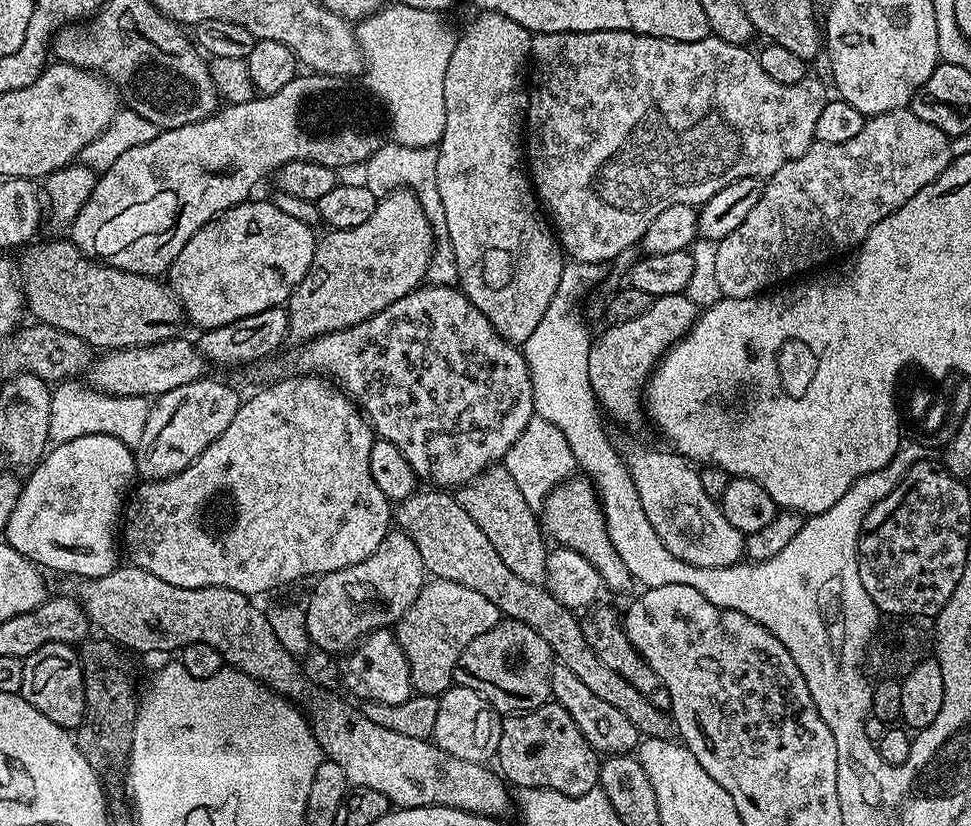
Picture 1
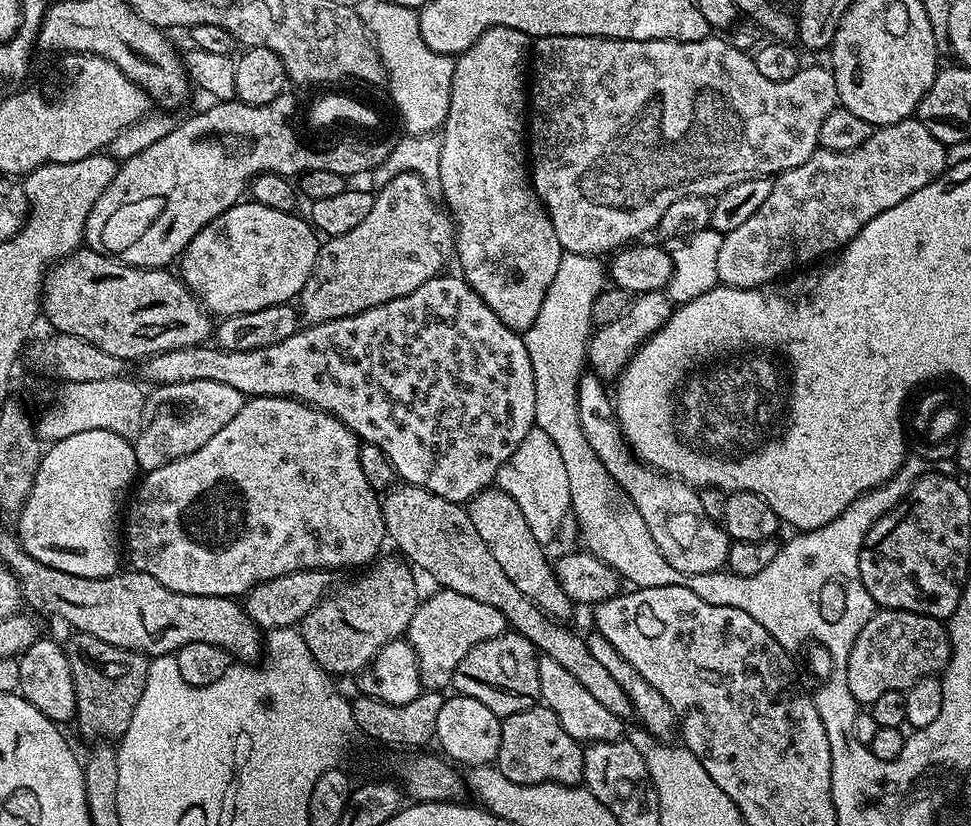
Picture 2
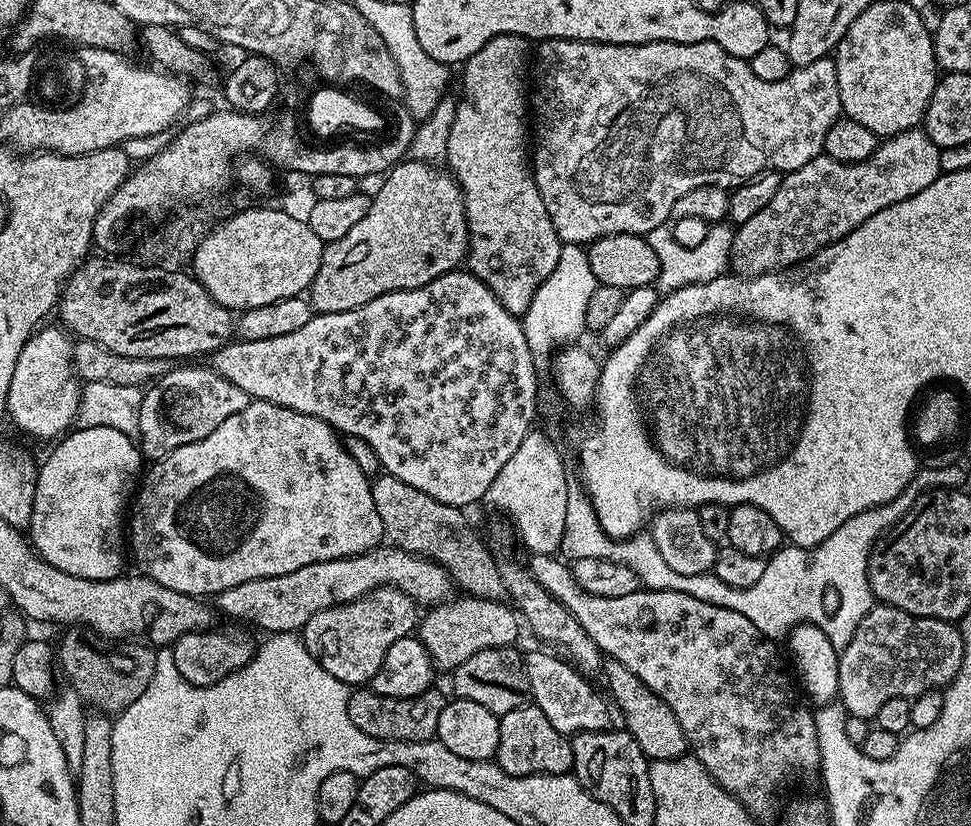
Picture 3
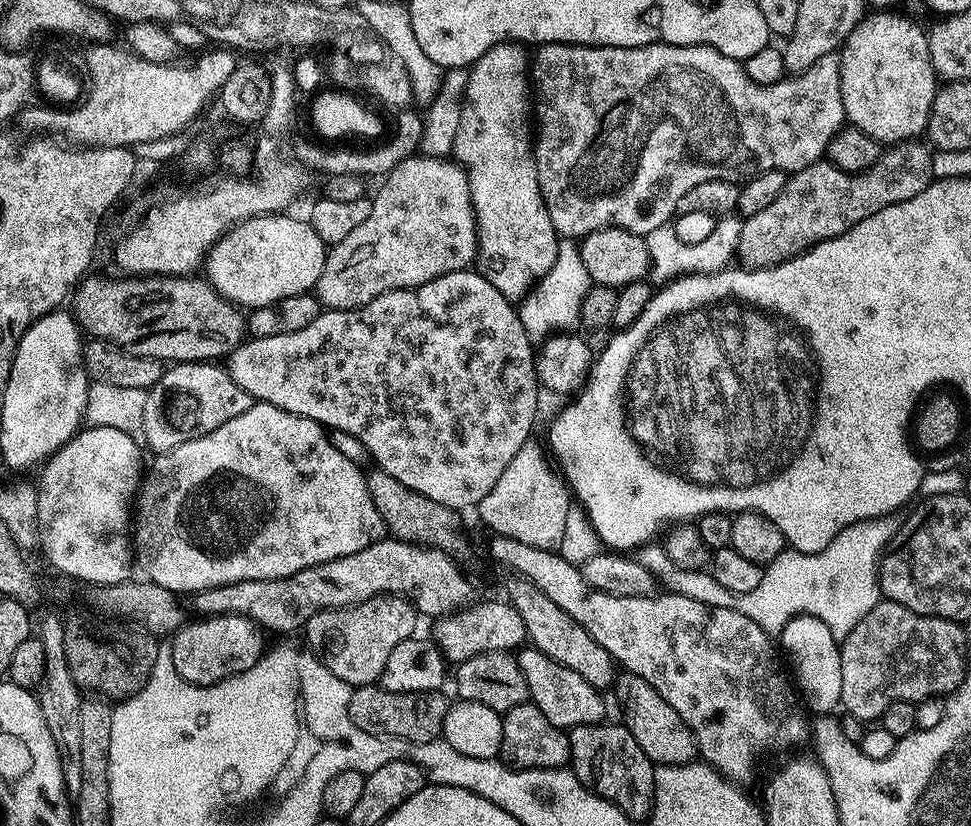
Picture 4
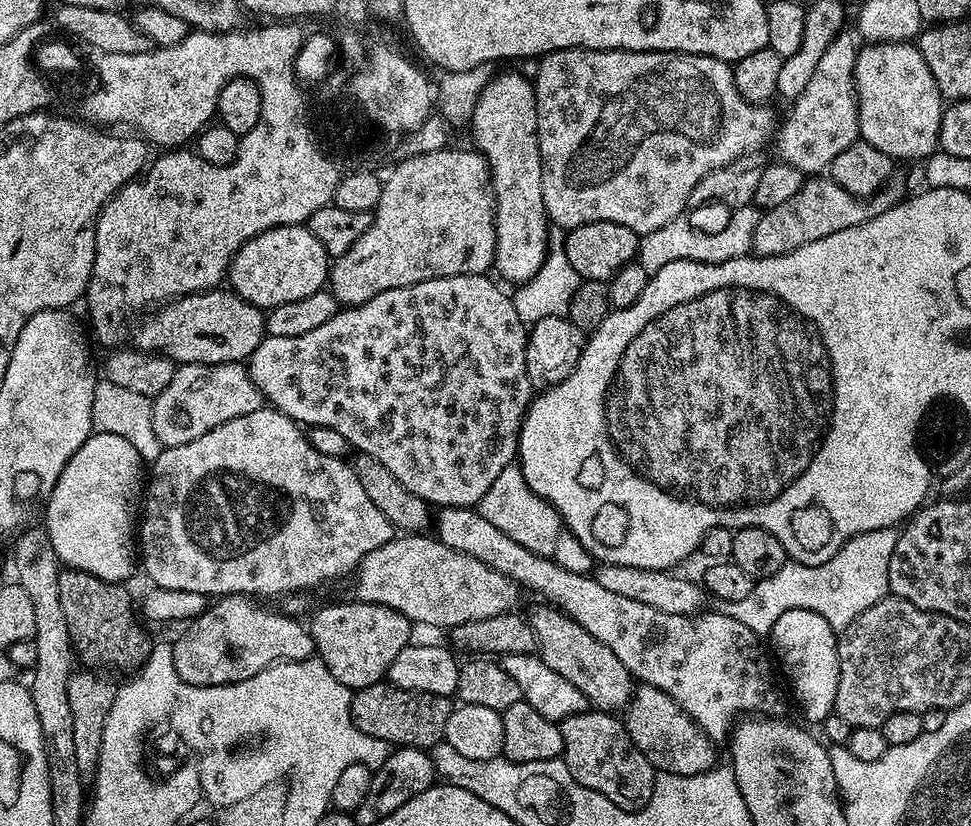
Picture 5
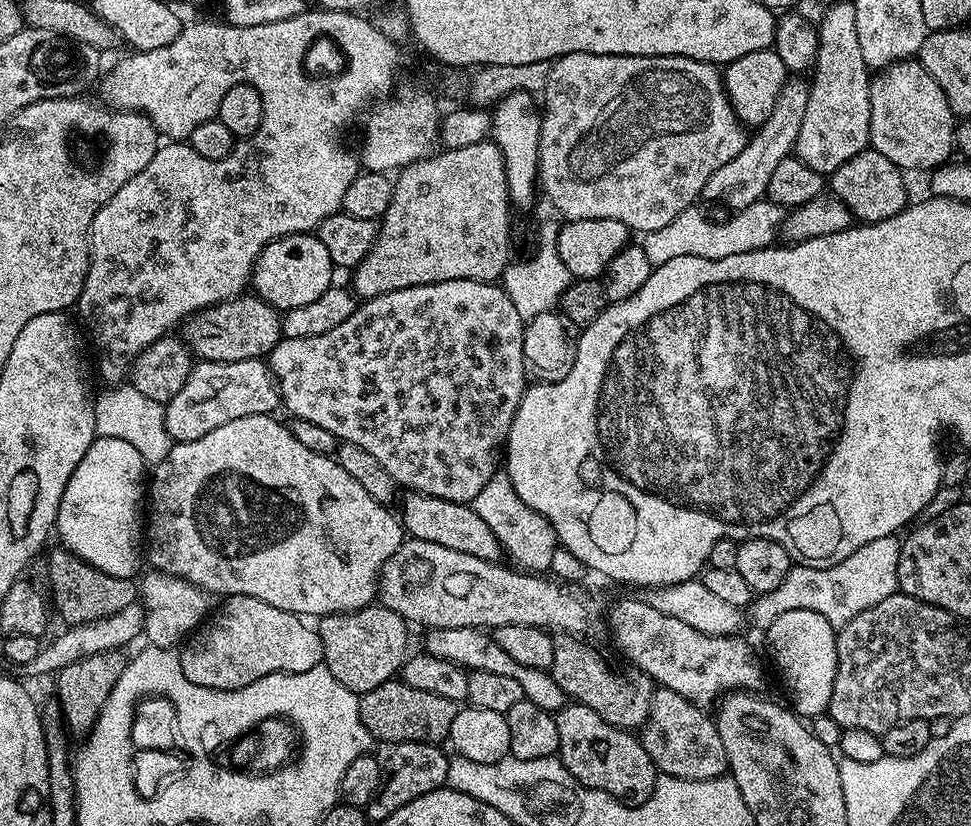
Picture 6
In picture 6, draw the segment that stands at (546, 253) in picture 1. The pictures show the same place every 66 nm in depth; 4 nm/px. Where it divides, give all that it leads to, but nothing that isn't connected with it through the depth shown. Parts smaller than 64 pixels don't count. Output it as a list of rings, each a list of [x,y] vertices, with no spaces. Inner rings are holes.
[[[514,92],[503,96],[491,109],[492,143],[502,150],[506,162],[508,199],[513,209],[528,208],[538,196],[538,177],[540,174],[540,122],[542,108],[537,97],[531,92]]]

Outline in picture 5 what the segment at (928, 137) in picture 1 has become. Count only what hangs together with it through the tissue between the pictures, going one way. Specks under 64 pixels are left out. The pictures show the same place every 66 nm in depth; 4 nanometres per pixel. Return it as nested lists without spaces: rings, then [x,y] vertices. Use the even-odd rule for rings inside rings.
[[[813,175],[805,179],[801,189],[792,198],[761,215],[758,226],[754,230],[752,252],[757,256],[790,254],[810,242],[818,242],[818,238],[826,238],[830,234],[838,234],[838,230],[858,226],[871,216],[882,214],[905,199],[906,191],[904,192],[902,185],[896,183],[885,184],[871,198],[861,198],[835,184],[827,175]]]

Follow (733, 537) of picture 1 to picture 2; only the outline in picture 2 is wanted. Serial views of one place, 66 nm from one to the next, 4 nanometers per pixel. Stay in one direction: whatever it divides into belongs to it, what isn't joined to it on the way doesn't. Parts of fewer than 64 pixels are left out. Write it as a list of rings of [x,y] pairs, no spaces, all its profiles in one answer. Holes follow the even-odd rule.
[[[595,374],[580,377],[578,394],[578,414],[582,430],[606,470],[616,479],[620,488],[634,502],[650,530],[650,538],[662,550],[662,558],[682,574],[710,574],[721,571],[728,563],[730,537],[717,521],[706,514],[697,489],[685,480],[669,476],[666,472],[645,464],[637,458],[624,435],[620,433],[620,423],[614,415],[614,400],[604,389],[605,381]]]

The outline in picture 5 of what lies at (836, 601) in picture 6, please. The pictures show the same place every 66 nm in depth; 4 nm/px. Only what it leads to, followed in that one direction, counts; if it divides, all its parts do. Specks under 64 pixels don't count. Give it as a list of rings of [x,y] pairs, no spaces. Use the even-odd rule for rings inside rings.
[[[899,527],[870,530],[850,538],[842,550],[838,550],[830,562],[822,562],[822,566],[786,563],[782,570],[778,570],[778,574],[755,581],[752,592],[739,602],[719,601],[719,611],[738,618],[742,626],[750,626],[750,630],[754,630],[754,634],[761,638],[771,637],[774,622],[778,622],[786,610],[795,608],[814,610],[814,614],[822,614],[822,618],[826,618],[832,628],[846,629],[850,622],[854,622],[854,618],[858,618],[858,614],[870,610],[874,602],[889,595],[888,571],[892,546],[898,542],[899,537]]]

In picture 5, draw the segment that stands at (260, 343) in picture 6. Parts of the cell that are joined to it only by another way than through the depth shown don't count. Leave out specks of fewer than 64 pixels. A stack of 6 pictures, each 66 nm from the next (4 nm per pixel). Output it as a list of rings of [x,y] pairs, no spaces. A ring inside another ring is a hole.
[[[223,287],[213,288],[206,292],[191,292],[189,296],[181,295],[157,307],[152,314],[149,320],[142,321],[133,332],[131,329],[131,343],[142,352],[158,352],[177,365],[239,364],[247,361],[248,357],[254,354],[254,350],[258,350],[258,346],[264,341],[266,335],[264,331],[265,313],[255,308],[249,300],[242,299],[238,293],[225,290]]]

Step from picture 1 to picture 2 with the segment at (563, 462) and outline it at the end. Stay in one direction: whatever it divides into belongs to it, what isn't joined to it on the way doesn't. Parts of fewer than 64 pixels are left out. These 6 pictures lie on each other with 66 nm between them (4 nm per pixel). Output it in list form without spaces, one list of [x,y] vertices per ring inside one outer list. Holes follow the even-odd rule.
[[[533,426],[526,438],[518,442],[518,450],[514,450],[510,459],[500,467],[495,483],[506,494],[510,494],[514,502],[518,502],[518,510],[522,510],[537,542],[545,546],[551,545],[550,542],[559,534],[564,519],[569,519],[572,499],[566,478],[566,465],[550,434]]]

